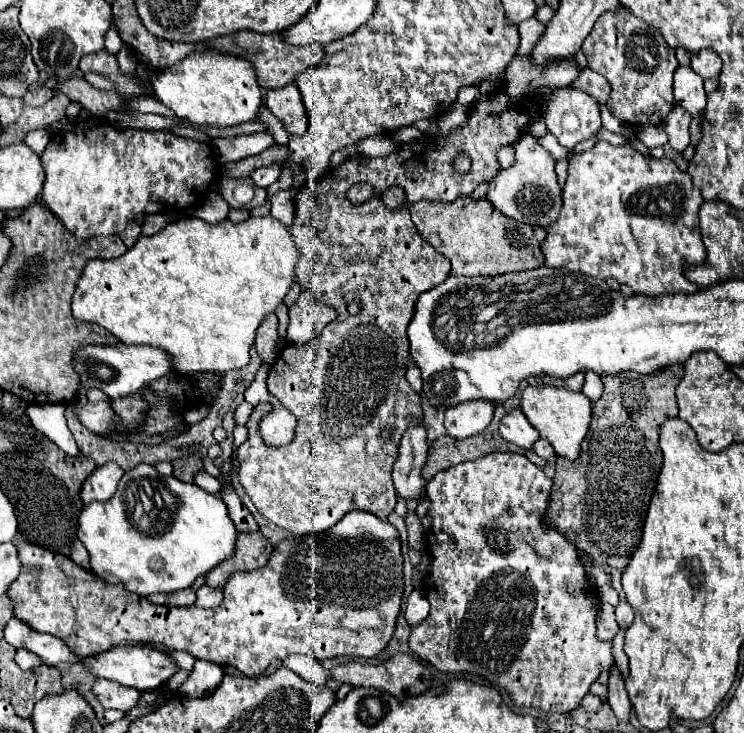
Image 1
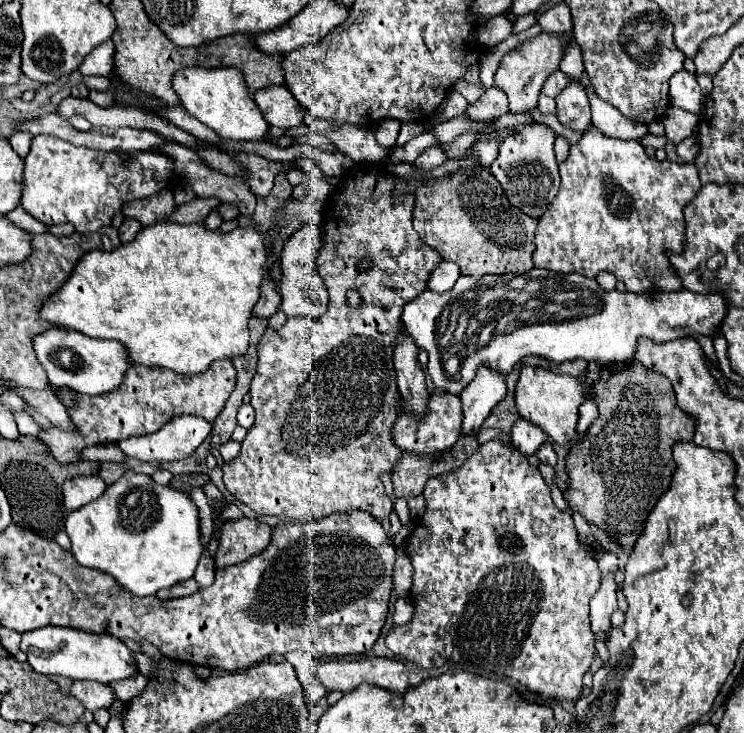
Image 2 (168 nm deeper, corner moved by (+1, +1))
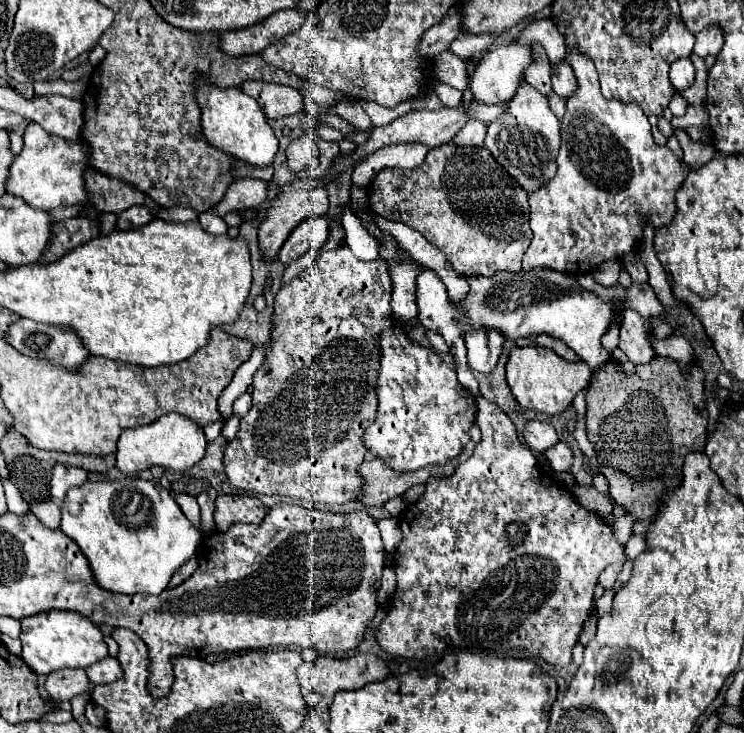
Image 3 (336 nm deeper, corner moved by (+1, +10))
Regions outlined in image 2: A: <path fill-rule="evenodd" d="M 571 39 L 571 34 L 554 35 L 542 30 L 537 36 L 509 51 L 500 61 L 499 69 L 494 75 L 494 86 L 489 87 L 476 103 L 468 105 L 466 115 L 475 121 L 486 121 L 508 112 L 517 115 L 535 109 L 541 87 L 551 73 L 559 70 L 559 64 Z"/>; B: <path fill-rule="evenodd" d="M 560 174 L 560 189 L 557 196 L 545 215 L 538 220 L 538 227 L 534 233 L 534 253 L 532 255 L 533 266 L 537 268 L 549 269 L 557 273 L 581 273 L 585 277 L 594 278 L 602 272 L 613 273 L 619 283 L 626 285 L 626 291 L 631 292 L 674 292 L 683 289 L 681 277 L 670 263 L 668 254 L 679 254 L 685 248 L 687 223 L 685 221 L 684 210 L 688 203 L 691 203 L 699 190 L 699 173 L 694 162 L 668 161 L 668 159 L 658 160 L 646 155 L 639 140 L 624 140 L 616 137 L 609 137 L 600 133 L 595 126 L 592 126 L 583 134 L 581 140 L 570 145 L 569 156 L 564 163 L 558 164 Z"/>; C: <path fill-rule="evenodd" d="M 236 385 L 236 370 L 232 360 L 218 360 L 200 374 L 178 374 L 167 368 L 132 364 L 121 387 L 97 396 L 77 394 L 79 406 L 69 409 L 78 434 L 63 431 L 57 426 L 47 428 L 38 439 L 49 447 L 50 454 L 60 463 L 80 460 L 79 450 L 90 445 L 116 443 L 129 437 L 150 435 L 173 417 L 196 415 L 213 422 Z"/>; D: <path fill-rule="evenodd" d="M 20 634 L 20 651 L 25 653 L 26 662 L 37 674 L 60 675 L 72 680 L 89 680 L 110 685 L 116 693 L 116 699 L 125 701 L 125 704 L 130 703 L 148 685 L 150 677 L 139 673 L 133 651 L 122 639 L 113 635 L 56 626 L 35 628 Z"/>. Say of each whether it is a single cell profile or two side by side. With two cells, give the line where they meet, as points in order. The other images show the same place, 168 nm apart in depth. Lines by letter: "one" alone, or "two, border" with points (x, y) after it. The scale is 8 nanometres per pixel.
A: two, border (494, 86), (498, 86), (504, 92), (508, 111)
B: one
C: one
D: two, border (139, 673), (130, 678), (123, 678), (109, 684)

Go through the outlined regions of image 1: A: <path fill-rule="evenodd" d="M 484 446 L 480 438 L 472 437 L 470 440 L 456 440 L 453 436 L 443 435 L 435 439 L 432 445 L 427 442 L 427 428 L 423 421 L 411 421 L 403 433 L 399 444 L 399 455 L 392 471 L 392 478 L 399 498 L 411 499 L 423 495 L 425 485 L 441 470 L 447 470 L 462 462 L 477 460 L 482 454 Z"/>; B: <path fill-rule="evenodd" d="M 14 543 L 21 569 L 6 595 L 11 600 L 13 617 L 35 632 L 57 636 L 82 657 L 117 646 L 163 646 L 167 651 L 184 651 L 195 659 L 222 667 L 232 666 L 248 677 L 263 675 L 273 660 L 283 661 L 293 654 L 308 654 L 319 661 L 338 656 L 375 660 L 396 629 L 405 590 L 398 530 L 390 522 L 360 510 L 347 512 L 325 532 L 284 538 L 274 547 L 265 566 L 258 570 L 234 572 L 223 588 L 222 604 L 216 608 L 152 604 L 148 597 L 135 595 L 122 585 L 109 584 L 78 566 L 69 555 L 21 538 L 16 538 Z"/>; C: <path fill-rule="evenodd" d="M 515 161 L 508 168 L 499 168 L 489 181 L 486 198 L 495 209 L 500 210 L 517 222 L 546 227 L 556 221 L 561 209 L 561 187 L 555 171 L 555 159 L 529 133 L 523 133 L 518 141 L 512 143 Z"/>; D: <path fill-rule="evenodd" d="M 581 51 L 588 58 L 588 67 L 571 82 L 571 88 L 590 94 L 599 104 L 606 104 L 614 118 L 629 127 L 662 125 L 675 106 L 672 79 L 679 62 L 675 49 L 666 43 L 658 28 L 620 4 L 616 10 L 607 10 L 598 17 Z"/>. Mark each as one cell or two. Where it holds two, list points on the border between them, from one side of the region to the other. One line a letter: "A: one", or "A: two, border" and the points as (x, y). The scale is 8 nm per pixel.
A: two, border (429, 445), (425, 462), (421, 467), (421, 478), (426, 483)
B: one
C: one
D: two, border (587, 68), (589, 67), (597, 71), (609, 84), (610, 90), (606, 103)

